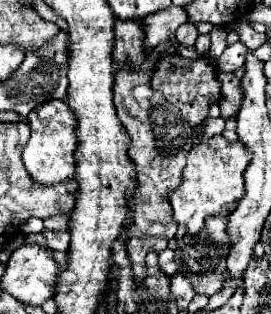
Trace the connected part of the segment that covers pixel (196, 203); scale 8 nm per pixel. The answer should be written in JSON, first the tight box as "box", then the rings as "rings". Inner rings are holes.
{"box":[170,135,252,235],"rings":[[[214,135],[208,141],[196,143],[188,151],[188,163],[182,171],[182,183],[170,191],[170,205],[174,209],[174,221],[188,227],[194,235],[204,227],[206,215],[226,213],[224,205],[236,203],[244,195],[244,169],[248,167],[252,153],[238,141],[228,141],[222,135]]]}

